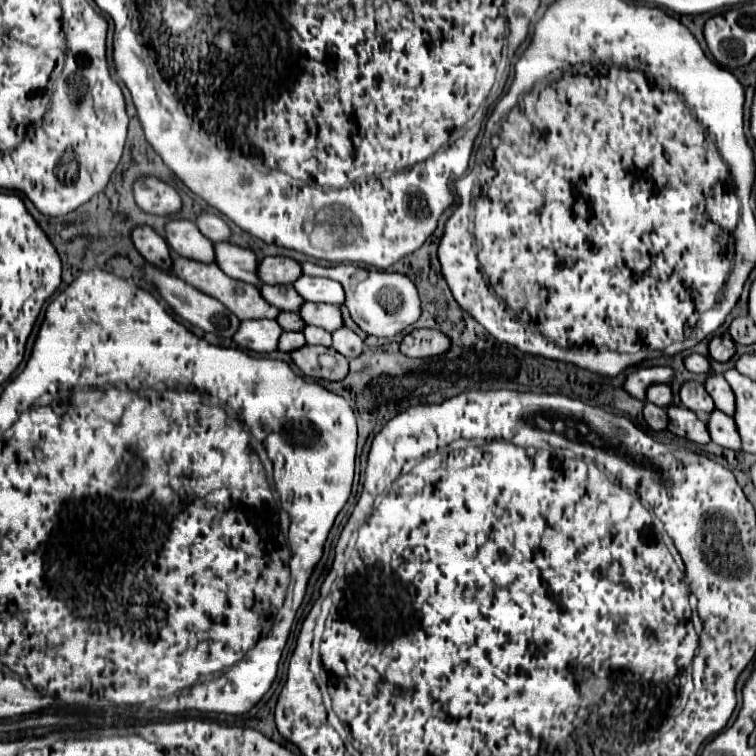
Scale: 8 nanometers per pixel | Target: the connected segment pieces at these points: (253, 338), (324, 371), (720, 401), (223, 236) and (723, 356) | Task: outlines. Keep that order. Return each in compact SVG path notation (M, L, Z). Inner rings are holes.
M246 320L234 334L234 342L252 352L274 352L282 332L284 330L276 320Z
M304 346L294 350L292 360L296 366L310 378L322 378L330 382L338 382L348 376L348 360L334 352L334 348L326 346Z
M714 374L706 380L706 392L712 396L716 408L728 416L734 416L734 406L736 406L736 396L730 388L730 384L724 380L722 374Z
M202 214L198 220L196 220L196 226L200 228L200 232L204 236L208 236L212 242L228 242L230 236L232 236L232 230L228 228L228 224L220 218L220 216L214 216L214 214Z
M730 334L714 336L710 340L710 358L718 360L718 362L728 362L734 354L736 354L736 344L730 338Z

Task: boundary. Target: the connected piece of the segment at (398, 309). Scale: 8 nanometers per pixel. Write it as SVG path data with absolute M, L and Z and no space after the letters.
M304 262L302 272L308 276L324 276L324 278L340 282L346 292L346 306L350 310L350 316L366 334L372 334L378 338L394 338L396 334L412 328L420 320L422 308L420 308L416 286L404 274L364 268L358 264L318 266L312 262Z

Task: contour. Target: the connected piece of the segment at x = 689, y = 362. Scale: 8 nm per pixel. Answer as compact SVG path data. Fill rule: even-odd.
M700 354L688 356L688 358L684 360L684 364L686 364L686 368L688 368L690 372L694 372L694 374L706 374L706 372L710 372L710 360L708 360L706 356L700 356Z

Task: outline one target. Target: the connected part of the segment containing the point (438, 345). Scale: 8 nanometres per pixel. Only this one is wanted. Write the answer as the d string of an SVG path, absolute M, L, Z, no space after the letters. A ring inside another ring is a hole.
M412 330L402 344L400 350L410 356L410 358L430 358L430 356L440 356L446 354L452 346L452 340L440 332L440 330Z

